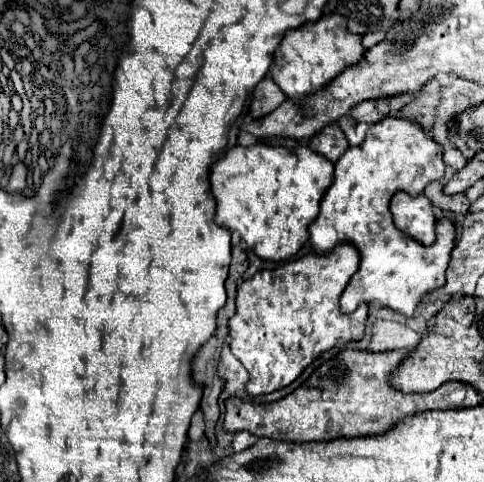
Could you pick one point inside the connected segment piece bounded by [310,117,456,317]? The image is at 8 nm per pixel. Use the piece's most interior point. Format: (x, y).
(396, 271)

